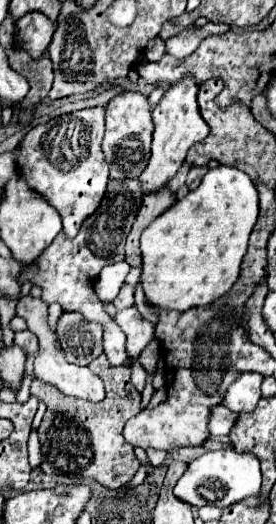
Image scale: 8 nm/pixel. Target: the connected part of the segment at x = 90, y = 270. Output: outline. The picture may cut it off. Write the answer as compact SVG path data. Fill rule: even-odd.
M113 179L107 185L107 193L99 205L99 209L81 225L81 231L77 237L69 239L63 231L55 237L55 241L49 245L49 249L29 267L23 267L19 273L19 283L31 283L41 287L41 299L51 305L59 303L63 311L79 311L85 319L97 321L103 325L103 347L105 355L111 365L119 367L129 359L125 353L125 335L115 325L115 321L105 313L103 303L93 291L93 281L99 275L99 271L109 265L123 261L125 255L125 237L129 235L129 229L137 217L137 209L141 207L141 191L139 181L135 179Z

